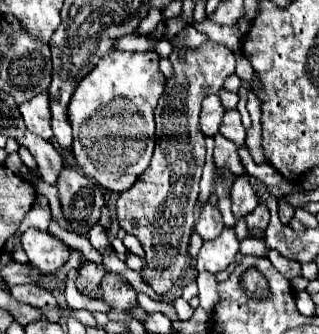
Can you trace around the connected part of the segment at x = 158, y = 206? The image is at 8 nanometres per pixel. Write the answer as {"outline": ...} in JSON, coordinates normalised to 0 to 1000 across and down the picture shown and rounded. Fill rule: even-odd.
{"outline":[[[639,129],[608,153],[558,153],[545,147],[533,165],[533,183],[545,195],[545,237],[520,243],[520,272],[508,284],[508,302],[495,302],[495,320],[483,332],[489,350],[489,446],[483,470],[464,494],[464,506],[433,530],[433,542],[401,566],[382,572],[364,602],[364,644],[376,680],[395,686],[395,698],[414,698],[439,716],[451,751],[458,751],[458,799],[445,805],[445,835],[489,871],[520,877],[571,823],[571,811],[589,793],[589,716],[608,686],[608,620],[621,602],[621,548],[639,500],[639,404],[621,374],[627,344],[627,308],[646,284],[683,278],[708,243],[708,231],[734,225],[740,177],[721,147],[683,129]]]}

